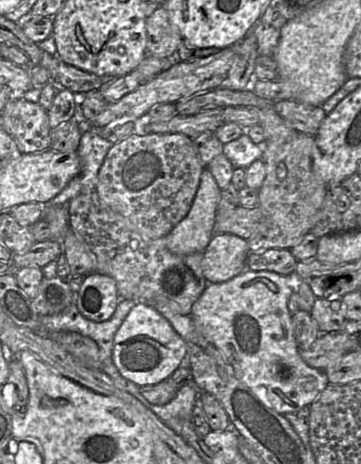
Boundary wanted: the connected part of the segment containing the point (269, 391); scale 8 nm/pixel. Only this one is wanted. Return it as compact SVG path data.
M246 269L221 283L208 284L195 302L191 317L205 339L232 365L237 379L248 386L268 407L284 415L310 406L329 385L325 371L307 365L297 347L288 299L294 292L294 275Z

